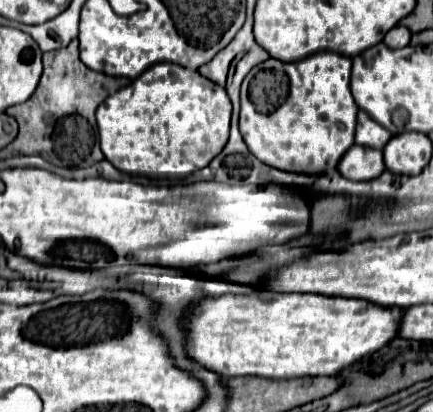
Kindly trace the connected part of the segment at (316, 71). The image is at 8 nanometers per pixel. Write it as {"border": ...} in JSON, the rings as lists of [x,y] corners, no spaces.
{"border":[[[321,51],[321,53],[315,53],[307,59],[301,59],[301,61],[295,61],[295,63],[281,63],[281,67],[285,69],[285,75],[289,79],[289,91],[287,91],[287,97],[283,103],[279,103],[279,107],[275,109],[257,109],[255,101],[251,101],[247,97],[247,93],[243,93],[245,97],[241,97],[241,117],[239,117],[239,129],[241,129],[241,135],[243,135],[243,141],[247,143],[249,151],[259,159],[263,161],[265,165],[269,167],[275,167],[275,169],[283,169],[283,171],[295,171],[295,173],[325,173],[325,171],[331,171],[337,167],[339,159],[343,157],[343,153],[353,145],[353,133],[355,133],[355,127],[357,124],[357,103],[353,101],[353,95],[351,95],[351,89],[349,89],[349,77],[351,77],[351,59],[341,55],[341,53],[331,53],[331,51]]]}

